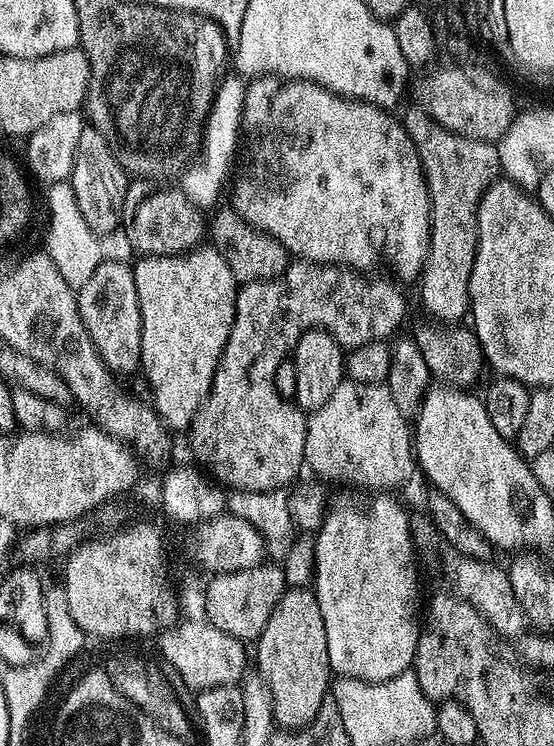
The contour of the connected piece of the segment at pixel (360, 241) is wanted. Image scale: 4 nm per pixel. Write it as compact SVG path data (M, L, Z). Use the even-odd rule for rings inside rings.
M261 75L255 77L255 79L253 79L244 89L244 109L242 110L242 122L240 123L240 131L242 133L242 159L239 161L238 167L235 169L234 179L230 184L230 192L232 188L232 200L230 200L231 207L235 208L236 213L238 213L242 218L246 218L246 222L250 222L253 228L259 228L261 232L265 232L267 236L272 236L277 240L277 242L279 242L279 244L281 244L281 246L283 246L293 257L302 260L310 260L313 264L339 264L353 270L372 270L372 267L374 267L379 260L385 260L385 262L392 267L393 274L391 273L391 275L395 277L397 281L415 281L417 277L419 277L420 273L423 272L424 259L428 257L428 239L430 238L430 194L428 193L428 187L426 186L426 178L424 177L424 171L422 170L422 162L418 158L418 150L414 146L414 142L410 138L410 134L406 134L403 123L401 123L397 117L395 120L392 115L393 113L391 111L380 108L376 104L367 104L361 100L348 99L345 96L336 95L328 88L324 88L322 85L316 84L314 81L285 79L282 76L275 75Z

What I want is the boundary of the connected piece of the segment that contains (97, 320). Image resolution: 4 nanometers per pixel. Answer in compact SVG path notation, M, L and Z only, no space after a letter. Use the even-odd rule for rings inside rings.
M107 260L90 274L90 282L78 289L80 317L109 372L136 372L142 354L142 314L138 286L134 286L133 265L123 260Z

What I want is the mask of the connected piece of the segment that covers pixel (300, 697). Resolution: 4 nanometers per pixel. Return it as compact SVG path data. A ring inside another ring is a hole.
M285 587L278 606L274 606L274 614L270 614L270 622L266 622L266 630L254 642L254 668L264 677L272 695L272 719L281 729L304 729L312 723L322 706L323 698L329 695L330 681L334 673L330 666L328 647L326 646L326 626L322 622L322 610L318 606L318 598L311 587Z

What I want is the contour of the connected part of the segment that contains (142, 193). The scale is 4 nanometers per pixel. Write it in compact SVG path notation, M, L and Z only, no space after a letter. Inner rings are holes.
M150 178L129 181L123 202L122 231L135 253L148 256L179 256L192 251L206 236L203 211L178 186L158 186Z

